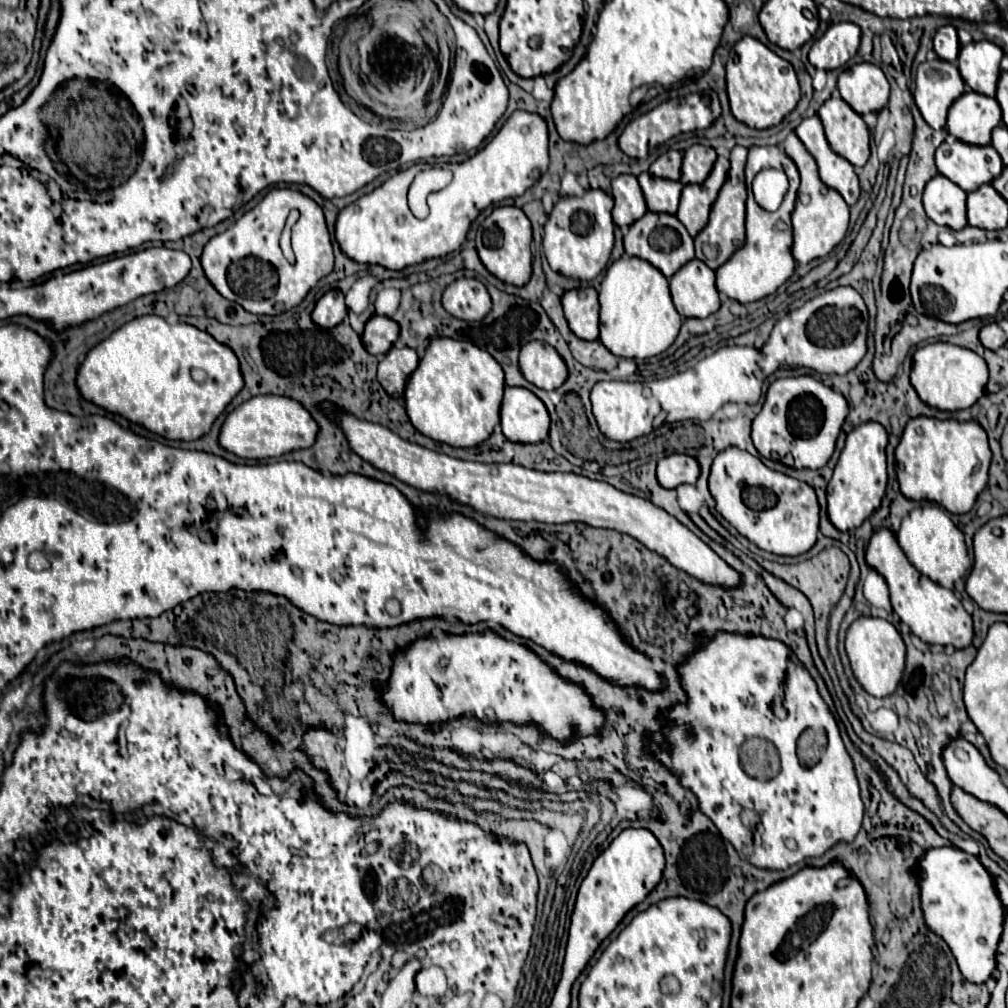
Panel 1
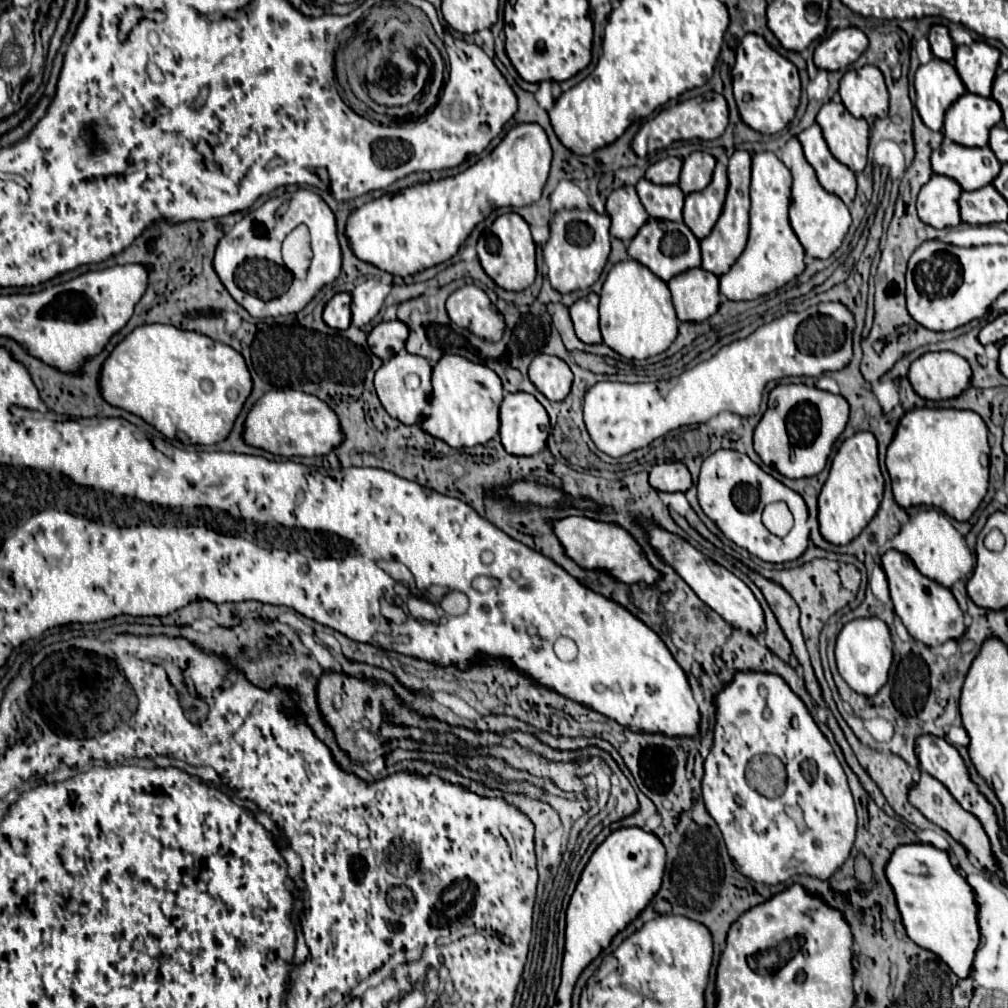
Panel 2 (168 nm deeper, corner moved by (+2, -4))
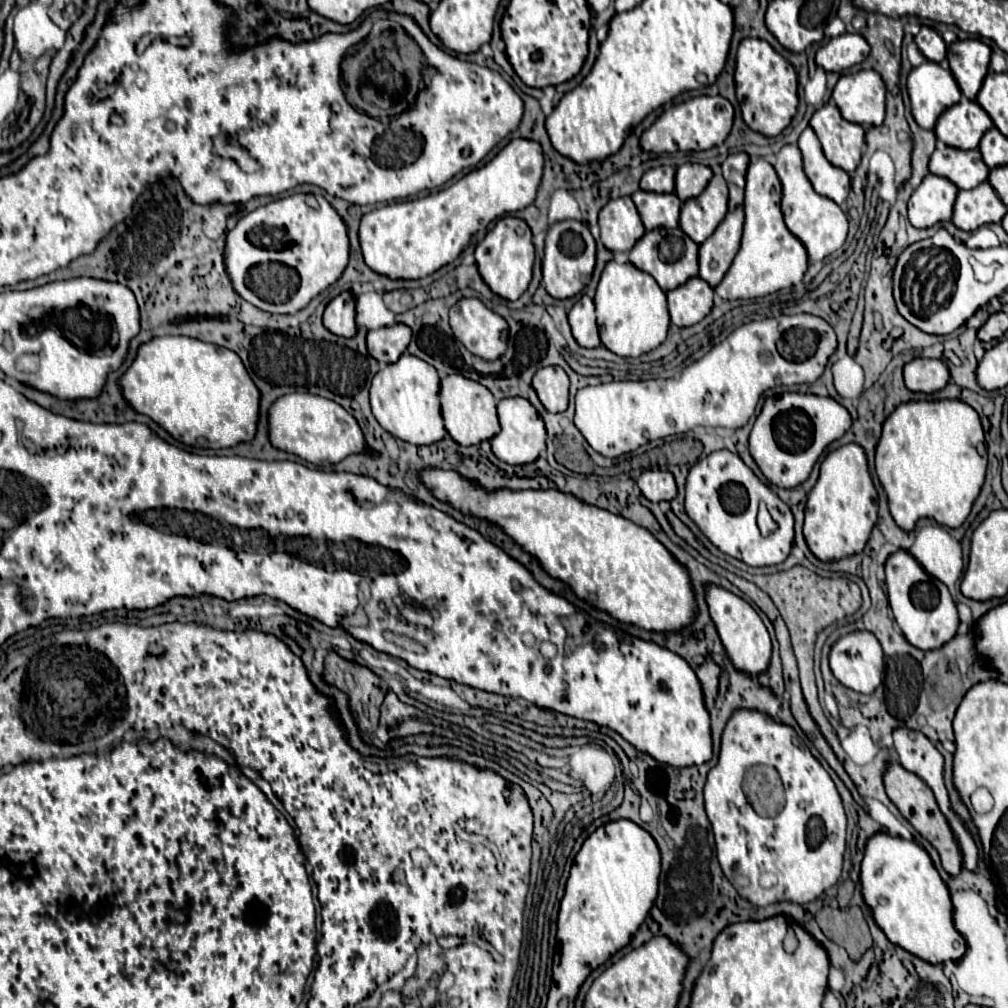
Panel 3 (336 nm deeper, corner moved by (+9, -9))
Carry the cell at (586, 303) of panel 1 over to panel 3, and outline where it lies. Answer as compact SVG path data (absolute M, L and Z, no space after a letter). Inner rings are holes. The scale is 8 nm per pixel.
M582 296L572 310L568 312L572 336L576 342L584 348L598 348L600 346L600 336L598 336L598 326L594 318L594 302L590 296Z

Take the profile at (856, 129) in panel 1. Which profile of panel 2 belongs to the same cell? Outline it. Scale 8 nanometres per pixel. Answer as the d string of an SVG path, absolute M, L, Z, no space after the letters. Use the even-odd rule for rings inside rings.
M829 101L821 107L817 123L827 137L827 145L851 171L863 171L867 165L869 125L853 117L843 103Z

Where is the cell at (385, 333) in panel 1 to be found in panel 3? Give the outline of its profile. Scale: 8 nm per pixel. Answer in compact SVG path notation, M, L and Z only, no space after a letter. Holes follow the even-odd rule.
M404 324L370 330L366 336L370 356L378 360L382 366L396 362L400 354L406 350L408 342L410 342L410 330Z

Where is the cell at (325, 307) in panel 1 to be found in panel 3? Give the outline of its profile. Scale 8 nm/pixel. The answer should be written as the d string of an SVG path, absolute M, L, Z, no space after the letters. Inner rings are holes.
M342 292L338 294L324 310L324 326L342 338L352 338L356 334L356 322L354 322L354 294Z

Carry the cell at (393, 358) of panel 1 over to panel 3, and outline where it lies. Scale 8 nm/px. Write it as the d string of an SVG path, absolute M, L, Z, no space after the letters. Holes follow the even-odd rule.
M402 354L398 362L388 364L380 370L370 386L370 404L376 420L384 430L394 434L400 440L422 446L432 444L444 438L444 422L440 418L440 402L438 402L438 372L428 362Z

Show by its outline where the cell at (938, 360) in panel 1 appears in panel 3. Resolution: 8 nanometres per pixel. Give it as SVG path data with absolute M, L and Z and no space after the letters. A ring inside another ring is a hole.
M914 358L904 366L904 382L912 392L934 394L942 390L950 380L948 366L934 358Z

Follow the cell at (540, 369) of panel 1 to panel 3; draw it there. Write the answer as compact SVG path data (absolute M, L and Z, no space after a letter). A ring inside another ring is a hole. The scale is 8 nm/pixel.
M560 366L540 368L532 378L532 386L548 412L564 412L568 408L568 384L568 376Z

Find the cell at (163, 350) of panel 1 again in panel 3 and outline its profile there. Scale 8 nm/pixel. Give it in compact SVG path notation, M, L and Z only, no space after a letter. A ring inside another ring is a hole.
M160 336L136 350L130 368L120 376L124 400L150 416L174 440L192 448L230 448L252 440L258 420L258 390L232 350L186 336Z

